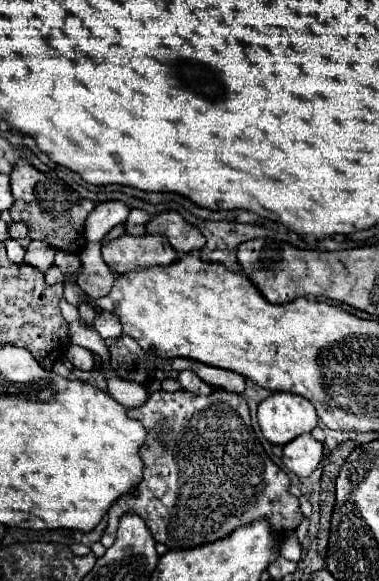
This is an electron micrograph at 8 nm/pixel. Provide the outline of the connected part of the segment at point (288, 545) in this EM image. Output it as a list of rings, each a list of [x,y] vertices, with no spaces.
[[[291,532],[289,536],[285,536],[285,542],[281,544],[281,552],[279,554],[283,558],[287,558],[287,560],[299,562],[299,558],[301,558],[301,546],[299,546],[299,540],[297,540],[295,532]]]

